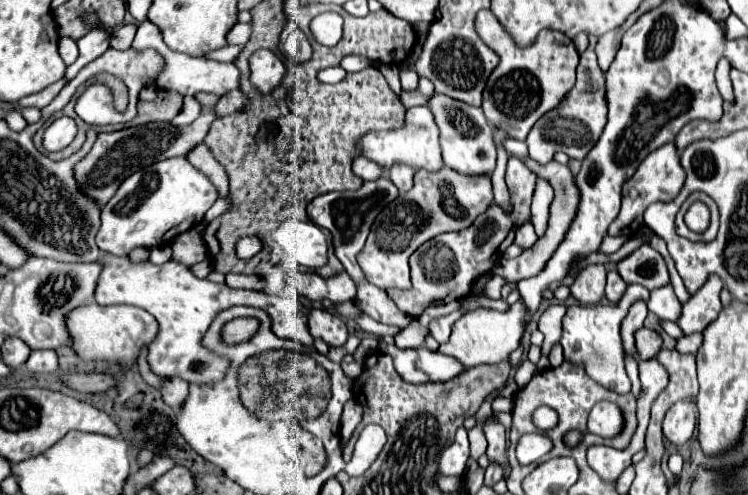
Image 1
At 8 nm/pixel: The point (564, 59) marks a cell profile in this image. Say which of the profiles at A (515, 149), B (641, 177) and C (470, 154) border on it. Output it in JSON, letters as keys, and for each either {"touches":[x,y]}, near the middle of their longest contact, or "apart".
{"A":{"touches":[517,139]},"B":"apart","C":{"touches":[485,117]}}

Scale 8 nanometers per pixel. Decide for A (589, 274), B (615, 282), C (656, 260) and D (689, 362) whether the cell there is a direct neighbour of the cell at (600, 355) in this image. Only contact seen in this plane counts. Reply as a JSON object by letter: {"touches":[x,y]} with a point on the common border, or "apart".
{"A":{"touches":[591,304]},"B":{"touches":[620,299]},"C":{"touches":[640,284]},"D":"apart"}

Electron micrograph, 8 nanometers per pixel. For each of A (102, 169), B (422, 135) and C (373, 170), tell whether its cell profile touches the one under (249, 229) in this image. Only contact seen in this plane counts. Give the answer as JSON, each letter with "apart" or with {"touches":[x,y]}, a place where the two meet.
{"A":{"touches":[208,131]},"B":{"touches":[379,130]},"C":{"touches":[353,172]}}

